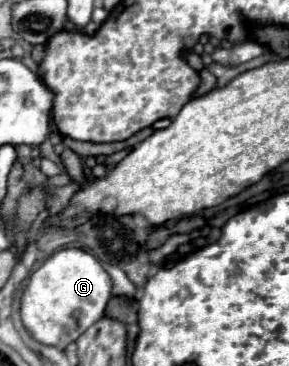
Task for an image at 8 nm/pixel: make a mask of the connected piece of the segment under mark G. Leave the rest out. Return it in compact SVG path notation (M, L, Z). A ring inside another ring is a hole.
M61 249L47 257L31 275L21 295L19 315L35 341L65 349L69 343L77 341L87 327L103 317L109 297L111 279L101 263L83 249Z

